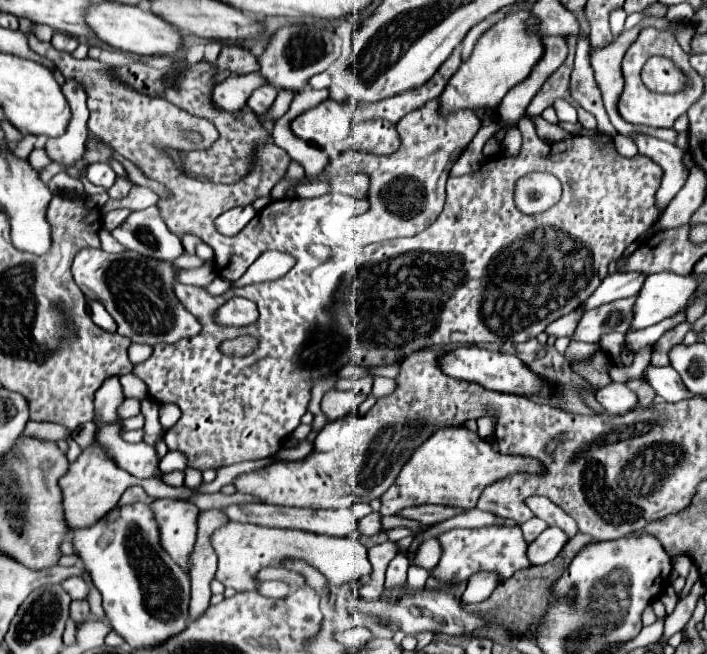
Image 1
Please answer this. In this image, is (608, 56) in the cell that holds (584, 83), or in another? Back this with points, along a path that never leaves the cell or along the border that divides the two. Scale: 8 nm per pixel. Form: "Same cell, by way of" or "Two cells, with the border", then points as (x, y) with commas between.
Two cells, with the border (590, 51), (589, 59), (596, 82), (602, 93), (605, 109), (612, 126), (619, 132), (619, 136)

